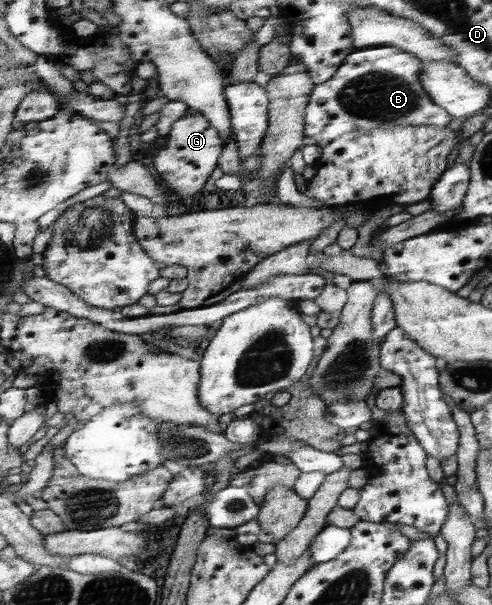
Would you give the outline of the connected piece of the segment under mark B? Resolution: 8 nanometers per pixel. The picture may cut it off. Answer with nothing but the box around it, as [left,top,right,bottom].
[305,47,453,143]

